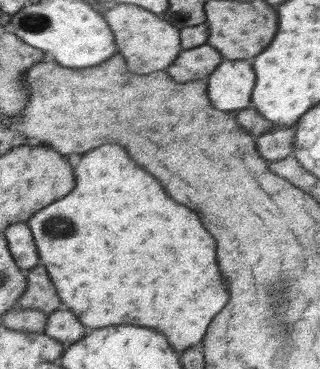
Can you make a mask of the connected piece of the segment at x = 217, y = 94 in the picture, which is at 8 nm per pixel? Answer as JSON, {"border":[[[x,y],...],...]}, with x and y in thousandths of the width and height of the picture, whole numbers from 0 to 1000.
{"border":[[[700,165],[650,214],[650,263],[688,301],[769,295],[794,220],[794,187],[775,165]]]}

